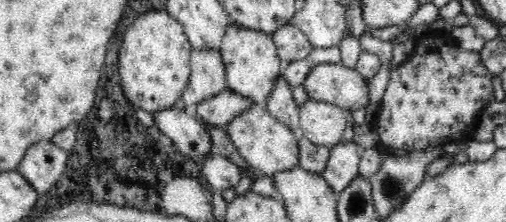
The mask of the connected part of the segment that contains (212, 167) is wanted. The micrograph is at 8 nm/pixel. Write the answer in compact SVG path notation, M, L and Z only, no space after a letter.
M211 151L210 154L204 157L204 162L202 173L212 188L223 191L238 186L241 171L234 165L232 160Z

